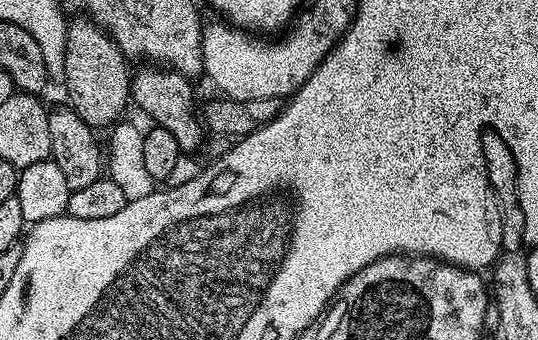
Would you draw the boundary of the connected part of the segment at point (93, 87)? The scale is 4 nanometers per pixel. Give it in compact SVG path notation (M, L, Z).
M80 16L67 25L67 56L65 57L65 90L69 93L68 105L87 123L100 128L112 127L131 102L131 69L121 49L113 43L106 30L92 18Z

